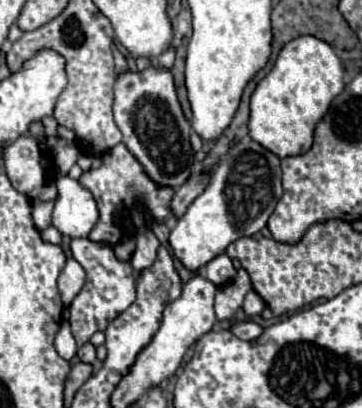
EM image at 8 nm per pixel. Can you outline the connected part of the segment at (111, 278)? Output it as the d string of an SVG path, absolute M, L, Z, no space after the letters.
M73 239L71 241L73 257L81 263L81 267L87 273L87 281L81 289L81 293L73 299L69 311L71 311L71 331L77 341L77 345L85 345L89 337L95 331L105 331L109 321L123 313L133 301L135 301L135 289L133 289L133 269L131 263L119 261L113 253L113 247L93 243L89 239Z

